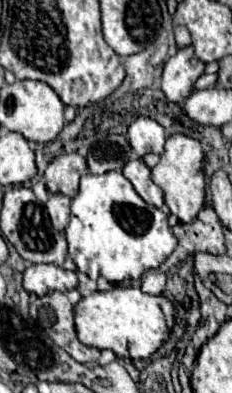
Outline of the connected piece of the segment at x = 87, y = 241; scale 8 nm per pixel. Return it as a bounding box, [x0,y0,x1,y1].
[65,172,177,284]

